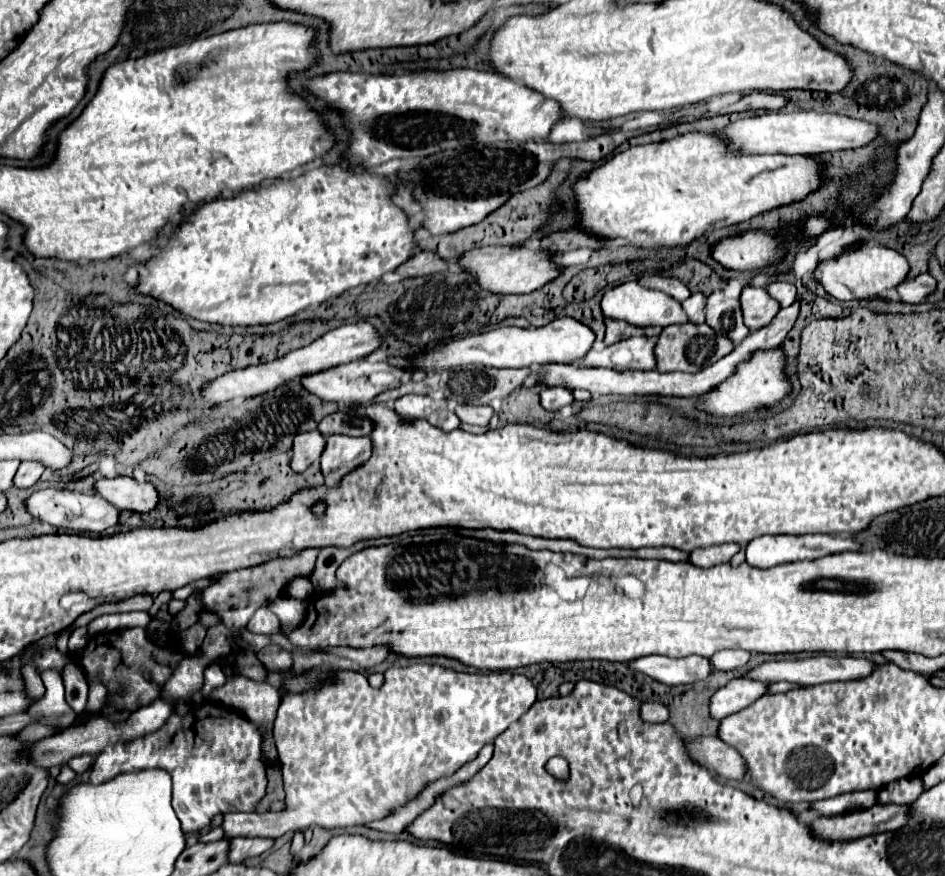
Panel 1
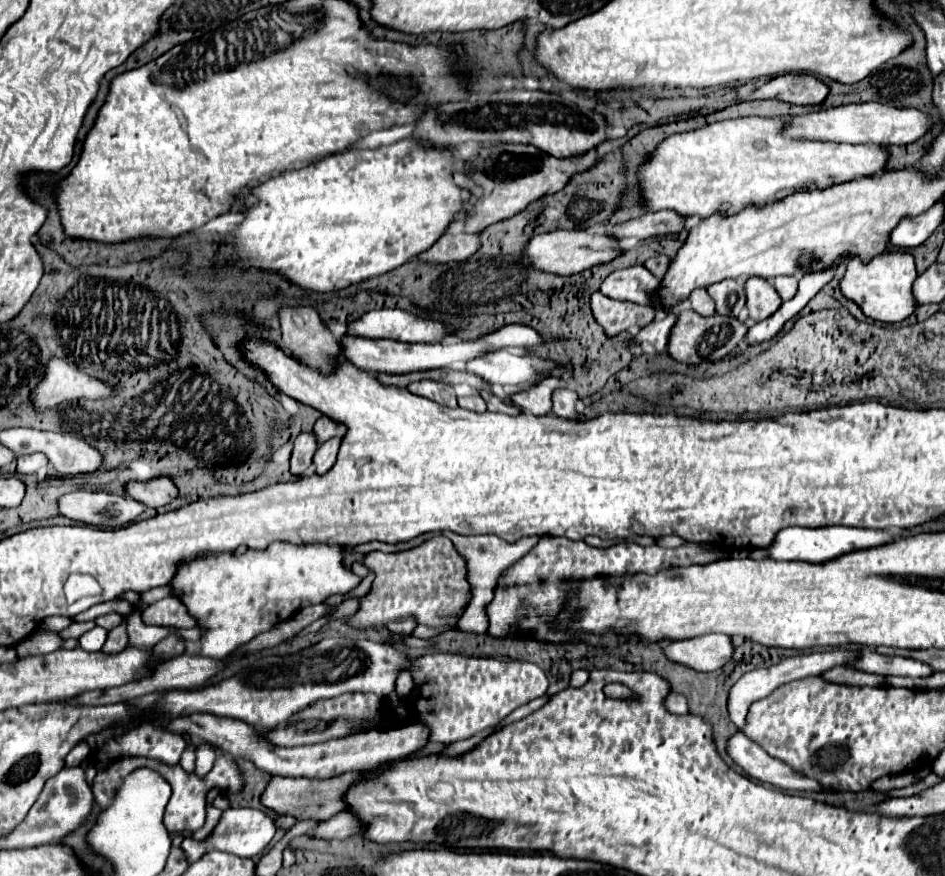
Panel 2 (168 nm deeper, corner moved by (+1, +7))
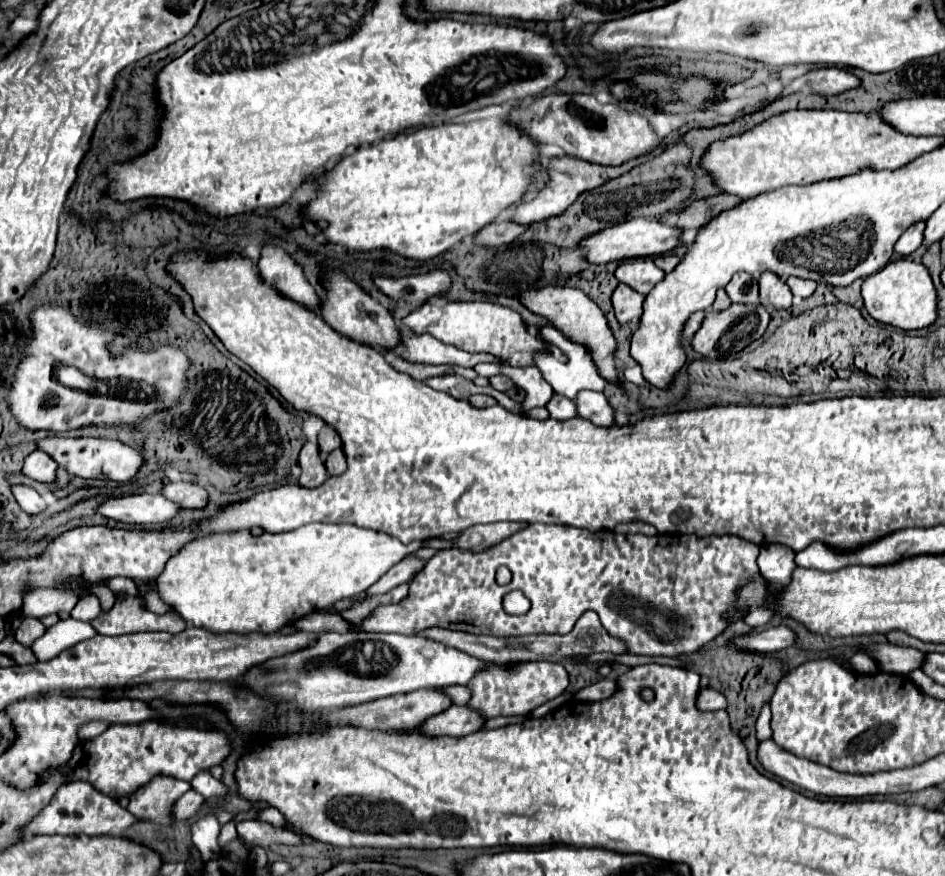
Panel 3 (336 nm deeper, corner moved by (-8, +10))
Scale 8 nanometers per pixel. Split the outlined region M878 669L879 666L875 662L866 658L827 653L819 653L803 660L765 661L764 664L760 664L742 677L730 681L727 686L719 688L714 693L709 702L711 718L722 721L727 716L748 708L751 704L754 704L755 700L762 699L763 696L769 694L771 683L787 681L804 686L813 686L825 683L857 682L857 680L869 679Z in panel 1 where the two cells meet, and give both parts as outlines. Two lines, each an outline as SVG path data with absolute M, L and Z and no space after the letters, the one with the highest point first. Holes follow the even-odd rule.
M819 653L803 660L781 660L781 661L765 661L757 668L749 670L745 673L749 678L775 683L775 682L793 682L803 684L804 686L813 686L825 683L849 683L857 682L857 680L869 679L879 666L872 660L866 658L855 658L854 656L845 656L840 654Z
M742 675L719 688L709 702L709 710L712 719L722 721L727 716L741 712L754 704L755 700L762 699L769 694L771 683L749 678Z

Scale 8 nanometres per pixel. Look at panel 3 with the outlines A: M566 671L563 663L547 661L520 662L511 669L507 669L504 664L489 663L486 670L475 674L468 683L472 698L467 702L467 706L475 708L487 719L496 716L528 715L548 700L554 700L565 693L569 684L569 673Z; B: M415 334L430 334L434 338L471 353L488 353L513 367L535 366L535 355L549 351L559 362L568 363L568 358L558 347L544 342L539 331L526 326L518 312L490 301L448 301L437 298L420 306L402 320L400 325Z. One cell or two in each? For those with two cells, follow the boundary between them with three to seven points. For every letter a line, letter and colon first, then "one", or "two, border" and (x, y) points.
A: one
B: one

